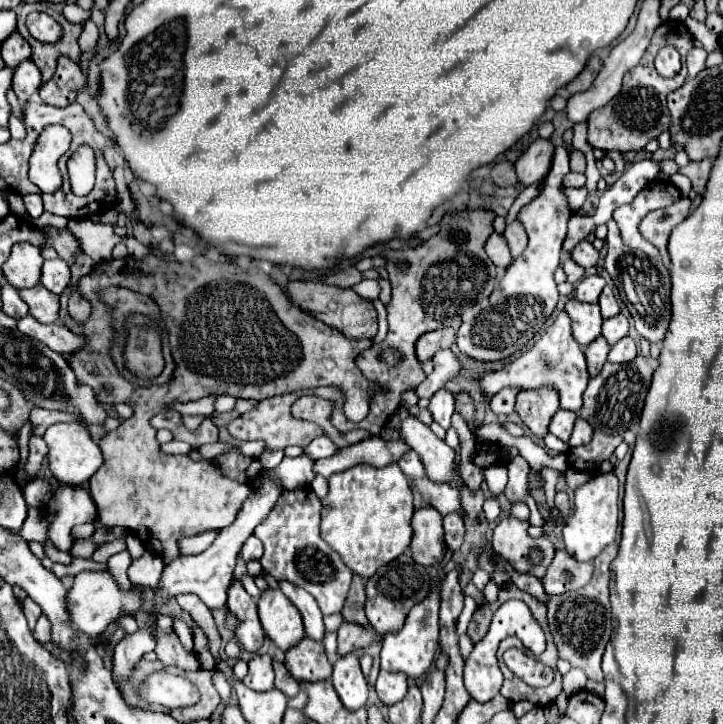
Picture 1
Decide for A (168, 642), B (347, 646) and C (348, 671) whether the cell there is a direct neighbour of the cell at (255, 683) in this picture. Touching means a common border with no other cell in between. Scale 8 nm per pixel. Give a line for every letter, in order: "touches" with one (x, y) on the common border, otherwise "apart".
A: apart
B: apart
C: apart

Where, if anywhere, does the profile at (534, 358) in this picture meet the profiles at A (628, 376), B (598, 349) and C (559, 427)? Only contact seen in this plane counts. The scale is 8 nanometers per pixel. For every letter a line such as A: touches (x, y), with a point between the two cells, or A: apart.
A: touches (582, 395)
B: touches (585, 363)
C: touches (570, 410)

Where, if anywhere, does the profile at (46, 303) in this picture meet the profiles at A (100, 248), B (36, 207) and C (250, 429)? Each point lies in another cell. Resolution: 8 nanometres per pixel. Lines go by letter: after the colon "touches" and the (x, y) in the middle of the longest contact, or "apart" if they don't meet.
A: apart
B: apart
C: apart

